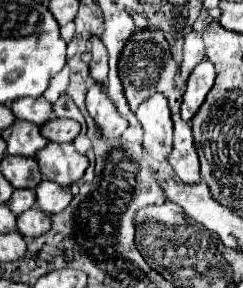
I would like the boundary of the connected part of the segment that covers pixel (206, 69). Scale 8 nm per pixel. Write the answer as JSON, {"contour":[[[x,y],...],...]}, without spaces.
{"contour":[[[204,59],[192,71],[192,75],[188,77],[188,83],[186,83],[186,91],[184,91],[184,99],[182,99],[182,109],[180,109],[184,121],[190,121],[196,115],[196,111],[200,109],[206,93],[214,85],[214,77],[216,77],[216,69],[214,69],[214,65],[208,59]]]}

